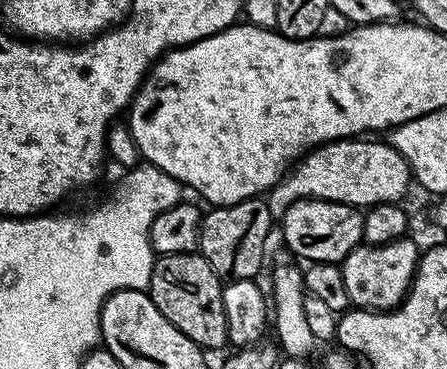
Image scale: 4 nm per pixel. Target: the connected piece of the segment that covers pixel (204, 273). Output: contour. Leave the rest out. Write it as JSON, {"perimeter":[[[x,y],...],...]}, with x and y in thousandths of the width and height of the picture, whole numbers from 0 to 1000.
{"perimeter":[[[445,680],[351,691],[327,789],[340,805],[345,829],[362,840],[367,859],[398,883],[398,894],[407,894],[407,905],[416,905],[416,916],[432,921],[447,943],[472,949],[510,932],[506,829],[497,829],[501,770]]]}

